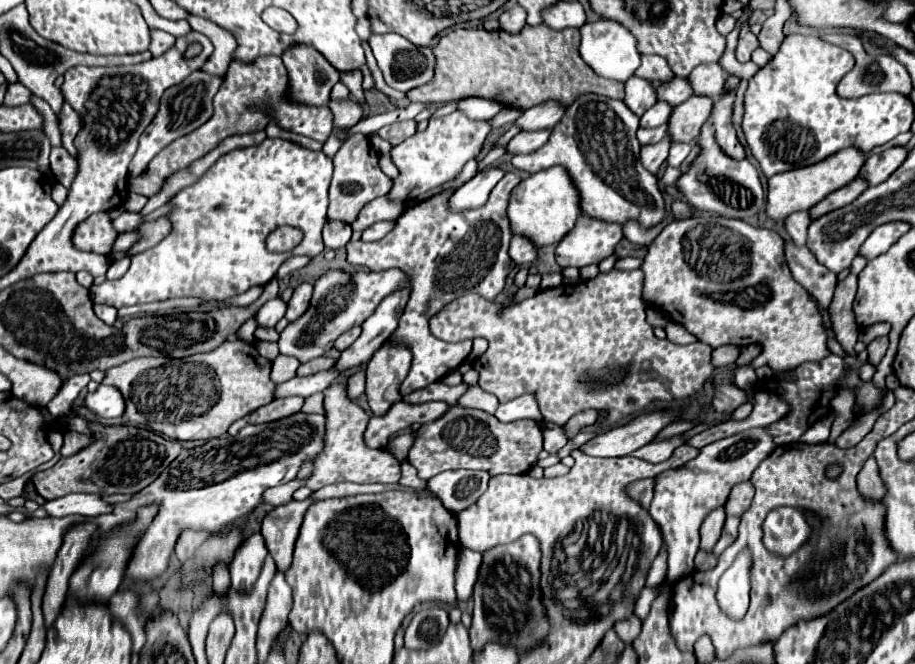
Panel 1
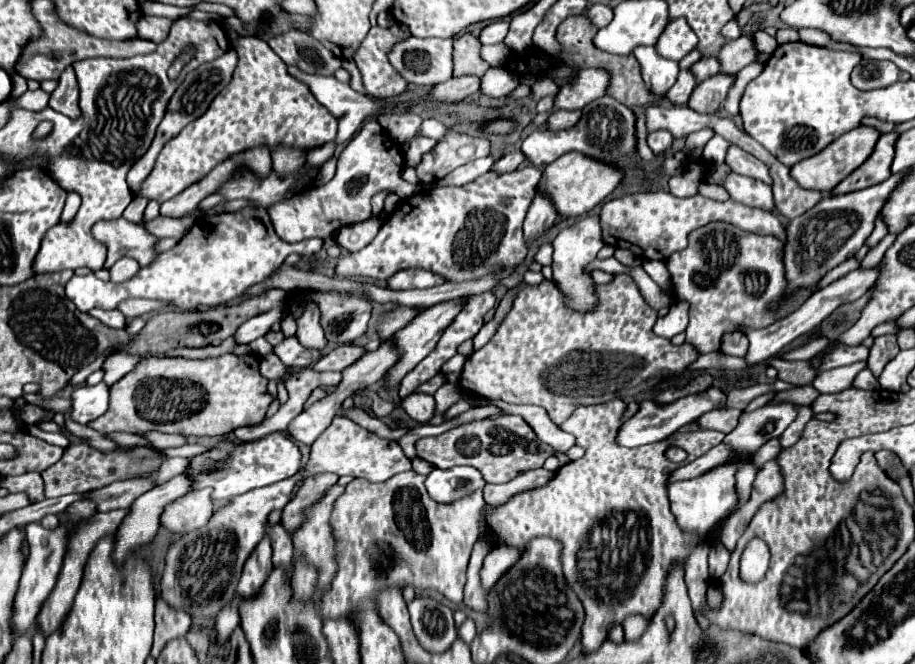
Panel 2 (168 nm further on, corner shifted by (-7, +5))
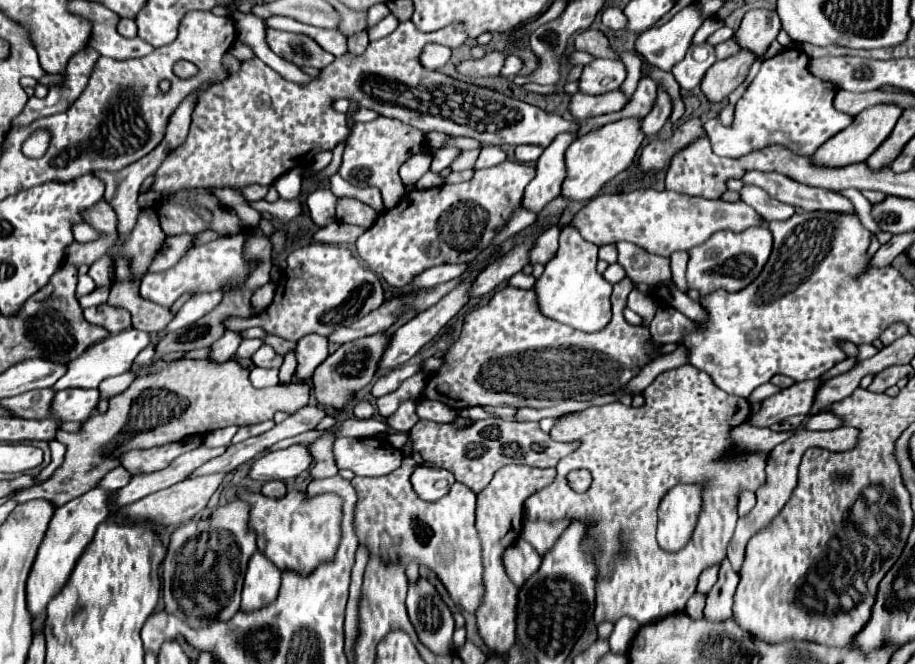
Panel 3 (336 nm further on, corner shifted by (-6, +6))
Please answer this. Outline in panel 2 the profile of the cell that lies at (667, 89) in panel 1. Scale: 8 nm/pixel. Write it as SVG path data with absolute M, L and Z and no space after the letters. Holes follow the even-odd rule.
M706 58L706 60L700 60L692 66L692 74L696 78L696 82L704 82L706 78L712 78L714 74L720 72L720 66L718 66L718 58Z

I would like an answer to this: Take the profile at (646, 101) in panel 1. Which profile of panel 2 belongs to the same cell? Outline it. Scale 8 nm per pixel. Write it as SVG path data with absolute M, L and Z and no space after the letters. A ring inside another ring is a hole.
M640 46L638 50L634 50L634 56L640 62L642 80L650 90L650 94L662 98L676 82L676 76L680 72L678 62L660 58L654 46Z

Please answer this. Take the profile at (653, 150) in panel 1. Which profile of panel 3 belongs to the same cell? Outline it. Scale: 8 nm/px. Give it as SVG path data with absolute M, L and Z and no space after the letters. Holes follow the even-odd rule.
M657 87L657 101L653 103L647 117L643 117L643 131L647 137L655 135L671 115L671 97L665 89Z

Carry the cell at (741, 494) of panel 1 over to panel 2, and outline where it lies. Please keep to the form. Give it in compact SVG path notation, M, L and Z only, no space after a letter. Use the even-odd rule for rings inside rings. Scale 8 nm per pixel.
M772 438L770 442L766 442L758 452L756 452L756 456L754 456L754 466L756 466L756 470L760 470L768 460L772 460L772 458L776 458L776 454L780 452L781 445L778 442L778 438Z

